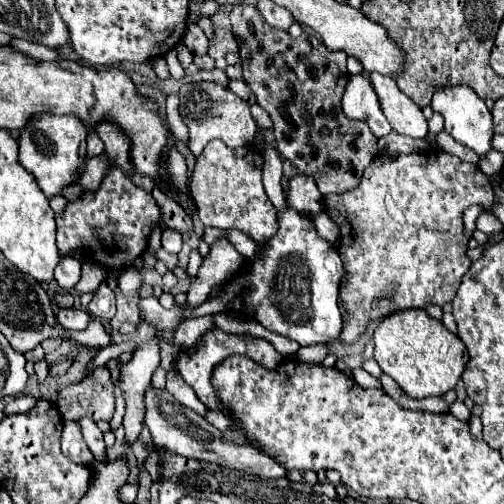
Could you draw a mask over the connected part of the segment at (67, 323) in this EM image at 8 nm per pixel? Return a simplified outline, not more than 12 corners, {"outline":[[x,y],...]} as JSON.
{"outline":[[58,306],[58,322],[84,330],[90,314],[78,306]]}

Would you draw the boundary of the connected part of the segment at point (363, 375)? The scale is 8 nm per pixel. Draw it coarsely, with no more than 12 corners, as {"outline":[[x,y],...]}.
{"outline":[[350,368],[362,388],[382,388],[372,374],[362,368]]}

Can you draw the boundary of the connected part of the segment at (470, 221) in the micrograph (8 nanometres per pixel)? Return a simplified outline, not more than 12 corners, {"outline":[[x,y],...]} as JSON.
{"outline":[[478,205],[464,211],[464,233],[469,238],[476,230],[475,222],[483,211]]}

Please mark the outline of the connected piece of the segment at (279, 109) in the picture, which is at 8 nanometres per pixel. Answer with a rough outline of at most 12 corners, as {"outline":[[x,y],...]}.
{"outline":[[230,12],[282,158],[322,194],[378,152],[340,100],[348,56]]}

